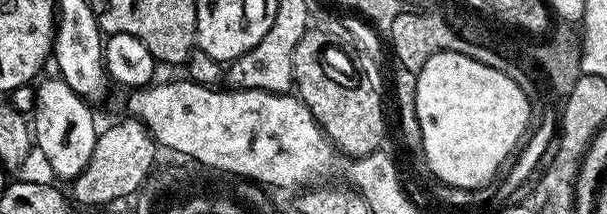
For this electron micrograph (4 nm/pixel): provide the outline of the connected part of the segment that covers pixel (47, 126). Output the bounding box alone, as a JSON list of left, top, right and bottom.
[31,77,99,181]

